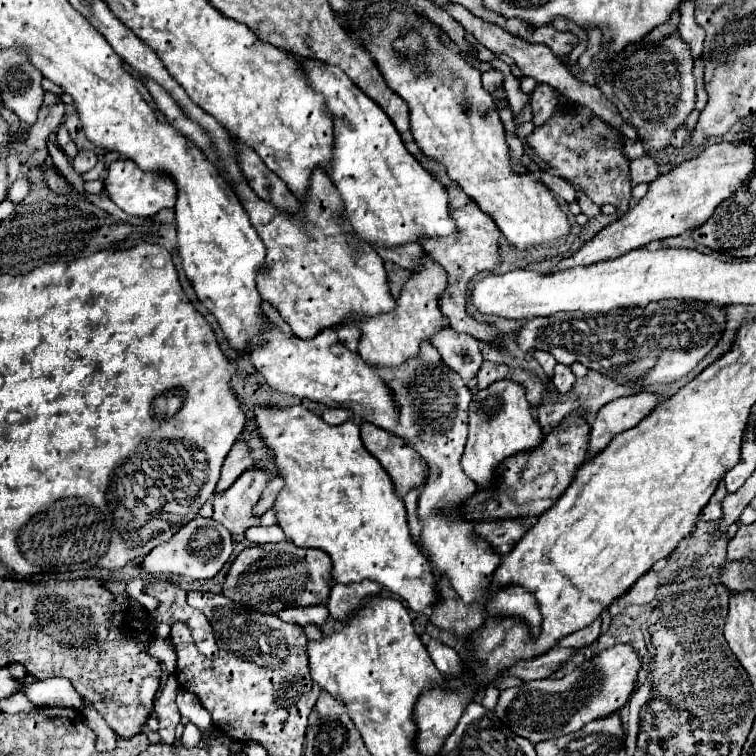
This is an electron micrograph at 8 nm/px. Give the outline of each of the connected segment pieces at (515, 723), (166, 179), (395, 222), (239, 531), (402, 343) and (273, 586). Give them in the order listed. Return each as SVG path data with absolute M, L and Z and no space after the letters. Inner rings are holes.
M616 644L602 654L592 656L560 680L534 680L500 692L500 700L494 712L514 734L528 738L532 744L560 738L580 730L592 720L618 712L636 692L640 668L642 662L634 646Z
M116 160L116 162L112 162L110 168L108 168L108 176L106 176L104 184L106 184L110 200L118 208L122 208L124 212L134 214L134 216L154 216L154 214L158 214L164 208L172 210L176 206L178 190L176 190L174 180L168 174L144 172L130 160Z
M306 60L302 68L310 86L326 96L338 124L330 178L346 204L344 218L352 224L354 236L370 244L398 246L422 234L436 238L458 234L448 214L446 188L404 148L384 110L370 102L340 68L316 60Z
M252 468L230 490L222 494L214 494L214 520L220 522L230 534L234 542L244 540L244 532L250 526L258 526L258 518L252 516L252 508L258 502L258 496L264 492L272 474L266 470Z
M428 254L422 256L422 266L412 272L408 282L402 286L402 292L396 300L396 308L386 314L376 314L372 318L358 318L360 344L358 354L368 364L378 366L400 366L412 356L418 356L420 342L430 340L434 332L444 328L442 312L438 306L438 294L448 286L448 276L438 262Z
M286 540L242 550L230 566L222 594L250 610L274 614L286 606L324 604L330 594L328 578L330 558L326 552L314 548L298 548Z

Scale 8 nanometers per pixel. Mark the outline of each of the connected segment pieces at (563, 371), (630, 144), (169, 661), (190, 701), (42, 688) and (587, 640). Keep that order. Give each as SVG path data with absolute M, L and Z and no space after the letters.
M556 364L554 368L554 378L552 378L552 384L556 386L556 390L560 394L566 394L574 384L576 384L576 376L572 374L570 366L562 366L562 364Z
M626 140L626 142L624 142L624 154L626 154L630 160L636 160L636 158L644 156L642 142L640 142L640 140Z
M160 638L152 640L152 642L150 642L150 646L148 646L148 652L150 652L152 656L158 656L158 658L160 658L160 662L164 662L164 665L170 674L175 673L177 655L170 640L160 640Z
M178 692L176 704L178 704L180 714L186 716L192 724L196 724L202 732L216 732L216 728L214 728L214 724L212 724L210 712L200 704L200 700L196 698L196 694Z
M48 678L34 684L24 684L22 692L36 706L62 706L80 710L84 704L84 698L72 688L70 680L66 678Z
M598 618L598 620L592 622L590 626L578 630L578 632L566 636L566 638L562 638L562 640L558 642L558 646L562 646L562 648L584 648L584 646L594 644L594 642L598 640L598 636L600 636L600 624L602 624L602 620Z

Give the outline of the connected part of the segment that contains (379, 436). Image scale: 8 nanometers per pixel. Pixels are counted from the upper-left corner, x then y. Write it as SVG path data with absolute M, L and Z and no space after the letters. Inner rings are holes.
M368 422L360 426L360 434L366 450L388 472L398 496L406 496L406 492L410 492L412 488L424 486L428 478L428 466L420 458L420 454L410 448L400 436Z

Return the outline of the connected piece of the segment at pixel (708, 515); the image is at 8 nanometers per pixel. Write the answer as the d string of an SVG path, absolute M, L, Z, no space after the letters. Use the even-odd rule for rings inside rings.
M720 482L720 486L716 488L716 492L714 492L714 496L710 498L710 502L704 506L704 510L700 512L700 520L720 520L720 516L722 516L722 500L724 500L724 484Z

